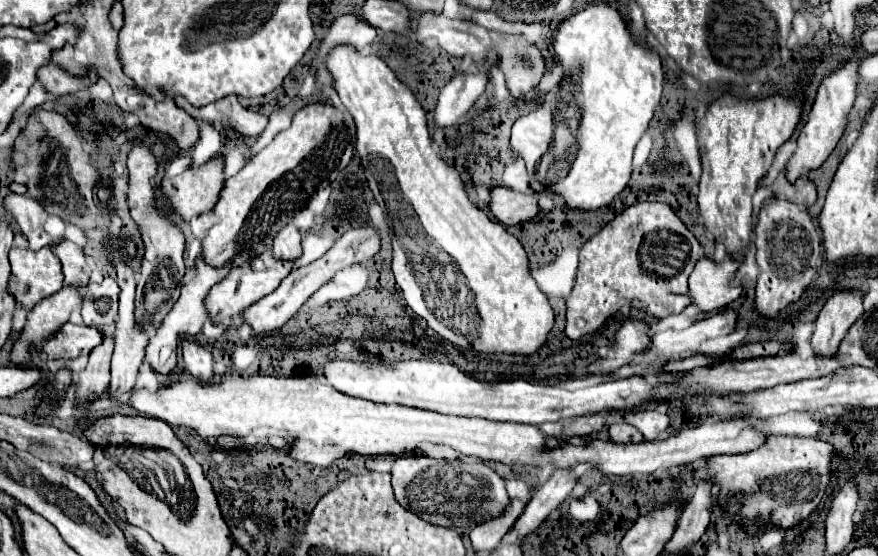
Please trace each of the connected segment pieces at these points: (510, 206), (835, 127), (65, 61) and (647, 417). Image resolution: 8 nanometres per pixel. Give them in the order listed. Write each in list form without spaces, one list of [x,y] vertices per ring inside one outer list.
[[[493,188],[491,190],[491,204],[489,210],[495,218],[505,226],[515,226],[535,218],[541,210],[539,200],[535,194],[521,194],[507,188]]]
[[[849,60],[845,62],[837,72],[833,72],[831,76],[827,76],[823,80],[823,84],[819,86],[815,104],[809,112],[807,124],[803,126],[803,134],[799,134],[797,138],[797,150],[791,156],[787,168],[785,168],[785,176],[791,184],[795,184],[799,178],[807,176],[811,170],[821,168],[821,164],[829,158],[829,154],[835,150],[845,126],[847,126],[847,116],[849,110],[853,108],[855,96],[857,96],[857,68],[859,68],[859,60]]]
[[[65,46],[65,50],[59,50],[57,54],[53,54],[53,62],[59,64],[61,68],[67,68],[71,74],[85,74],[85,66],[73,62],[73,48],[71,46]]]
[[[645,410],[645,412],[631,412],[625,416],[625,422],[635,426],[645,440],[657,440],[669,428],[669,416],[665,410]]]

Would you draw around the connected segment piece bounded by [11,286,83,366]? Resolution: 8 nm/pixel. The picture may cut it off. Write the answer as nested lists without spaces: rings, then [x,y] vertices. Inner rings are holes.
[[[63,286],[57,294],[53,294],[53,298],[45,298],[41,306],[29,310],[25,330],[11,350],[11,362],[17,366],[27,366],[33,348],[39,348],[45,336],[57,332],[57,328],[61,328],[61,324],[69,320],[69,314],[81,308],[81,302],[83,294],[77,294],[77,290]]]

